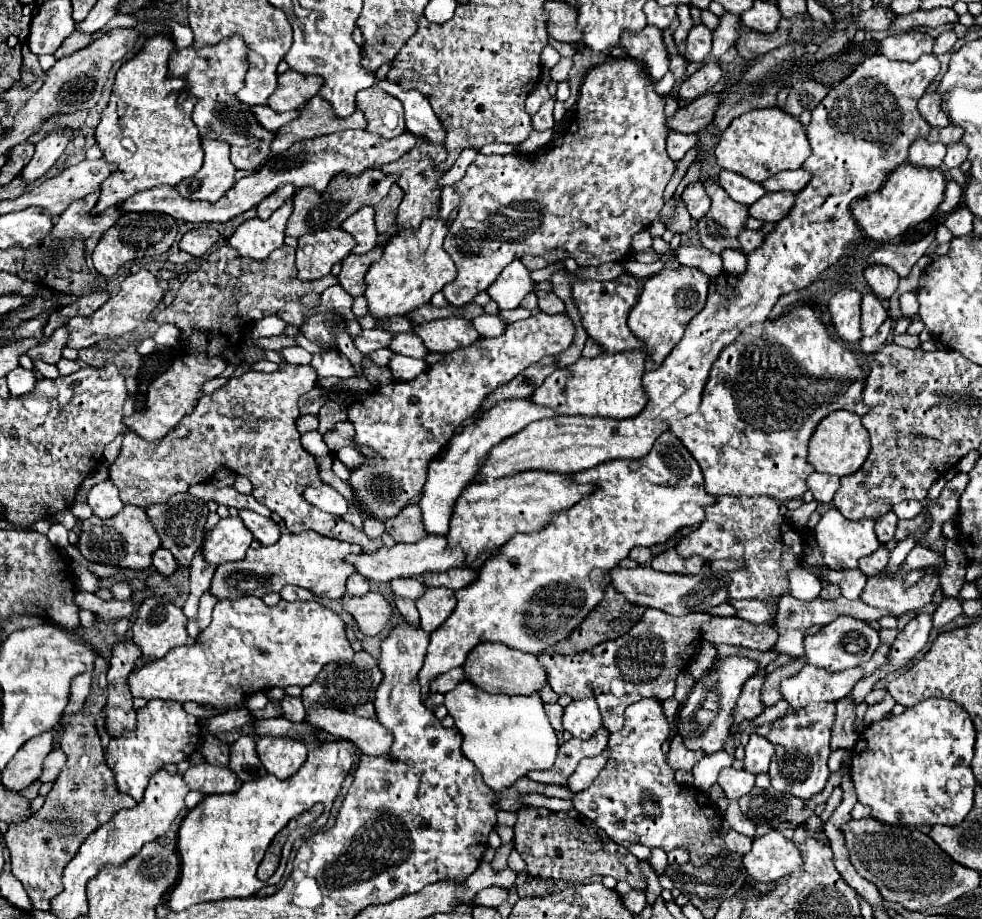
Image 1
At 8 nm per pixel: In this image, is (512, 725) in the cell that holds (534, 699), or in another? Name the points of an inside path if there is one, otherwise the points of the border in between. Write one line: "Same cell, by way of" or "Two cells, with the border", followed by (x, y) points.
Same cell, by way of (520, 710)

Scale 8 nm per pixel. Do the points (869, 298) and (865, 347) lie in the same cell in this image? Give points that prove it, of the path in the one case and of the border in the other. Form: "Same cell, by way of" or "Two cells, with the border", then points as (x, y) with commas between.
Two cells, with the border (863, 337), (872, 337), (872, 335), (875, 335), (878, 332), (878, 329), (890, 318)

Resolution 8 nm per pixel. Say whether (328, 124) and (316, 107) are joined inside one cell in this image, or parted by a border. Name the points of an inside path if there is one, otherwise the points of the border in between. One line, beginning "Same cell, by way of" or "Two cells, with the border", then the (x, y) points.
Same cell, by way of (324, 116)

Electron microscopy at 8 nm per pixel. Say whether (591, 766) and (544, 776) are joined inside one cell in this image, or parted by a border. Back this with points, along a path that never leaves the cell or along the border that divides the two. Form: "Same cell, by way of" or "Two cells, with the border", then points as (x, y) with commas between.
Two cells, with the border (567, 786), (568, 779), (576, 772), (582, 759), (598, 756), (605, 750)

